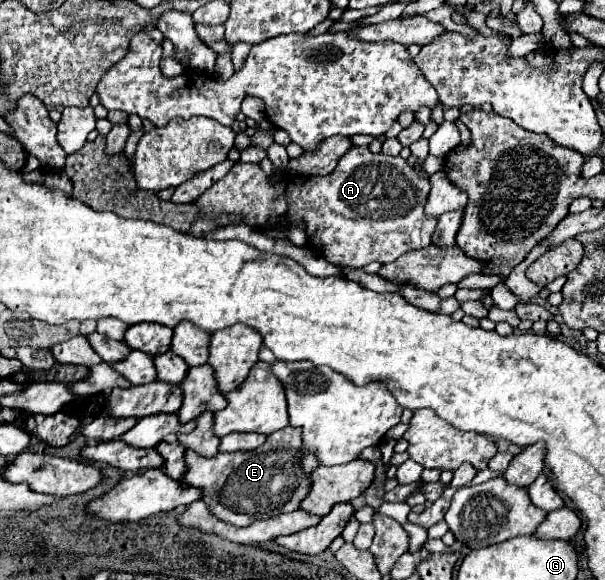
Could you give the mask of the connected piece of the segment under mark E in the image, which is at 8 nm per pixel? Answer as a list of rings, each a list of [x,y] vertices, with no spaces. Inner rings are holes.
[[[287,426],[267,436],[265,444],[251,452],[219,452],[213,458],[199,456],[187,450],[185,484],[203,490],[203,502],[219,518],[233,526],[249,526],[257,520],[267,520],[285,512],[299,510],[301,500],[311,490],[311,472],[319,466],[315,460],[305,460],[301,428]]]

